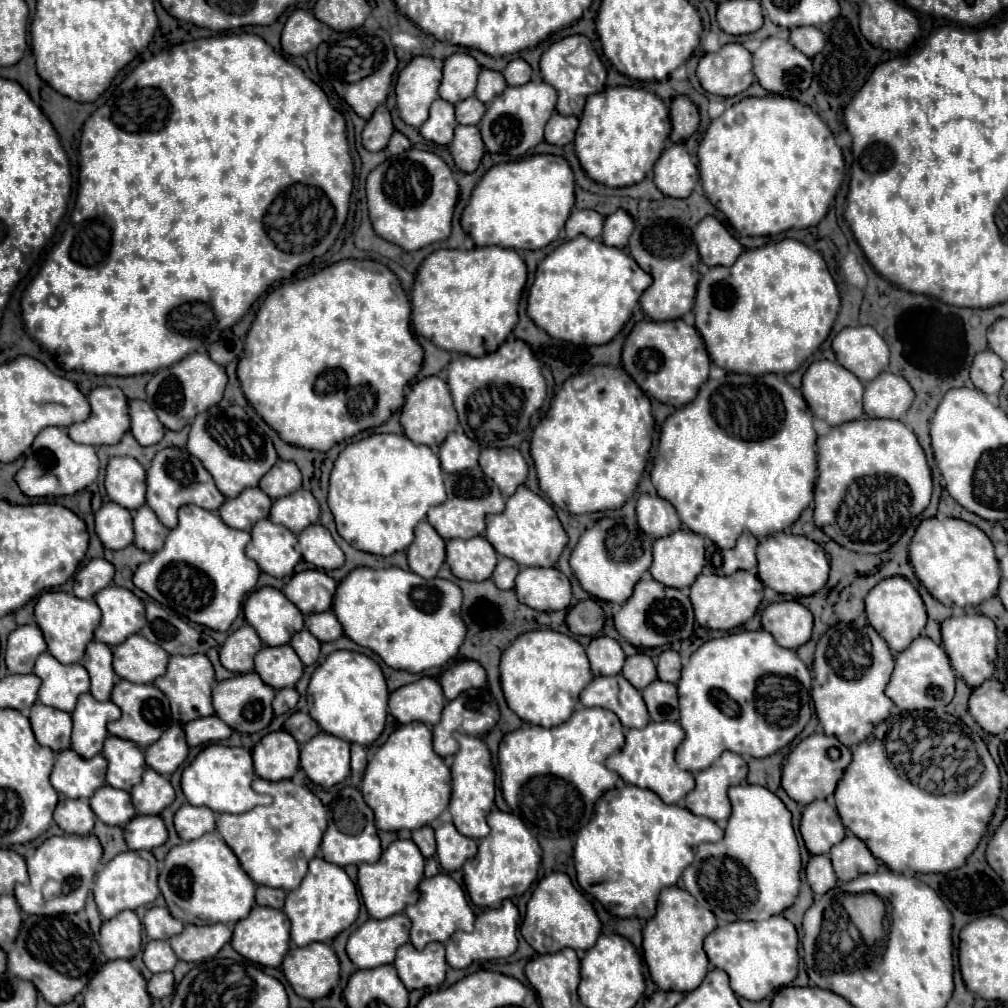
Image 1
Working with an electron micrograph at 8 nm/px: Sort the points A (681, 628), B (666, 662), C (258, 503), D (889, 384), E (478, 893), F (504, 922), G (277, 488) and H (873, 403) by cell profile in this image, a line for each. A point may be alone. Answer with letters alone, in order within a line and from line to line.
A
B
C
D H
E
F
G

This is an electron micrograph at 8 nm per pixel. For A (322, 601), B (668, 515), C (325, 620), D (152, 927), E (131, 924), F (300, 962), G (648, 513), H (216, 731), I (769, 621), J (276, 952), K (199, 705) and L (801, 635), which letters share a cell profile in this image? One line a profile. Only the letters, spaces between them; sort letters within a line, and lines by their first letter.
A
B G
C
D
E
F
H
I L
J
K

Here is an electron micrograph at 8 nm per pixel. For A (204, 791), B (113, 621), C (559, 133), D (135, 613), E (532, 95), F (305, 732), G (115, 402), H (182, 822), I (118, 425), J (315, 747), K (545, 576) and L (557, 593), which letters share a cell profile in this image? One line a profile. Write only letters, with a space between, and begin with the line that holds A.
A
B D
C
E
F
G I
H
J
K L

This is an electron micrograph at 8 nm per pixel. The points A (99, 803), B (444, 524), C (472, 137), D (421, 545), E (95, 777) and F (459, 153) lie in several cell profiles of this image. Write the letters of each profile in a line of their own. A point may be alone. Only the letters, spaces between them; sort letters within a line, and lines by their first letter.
A
B
C F
D
E

